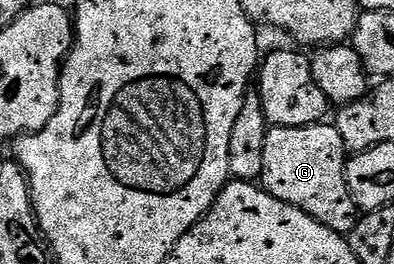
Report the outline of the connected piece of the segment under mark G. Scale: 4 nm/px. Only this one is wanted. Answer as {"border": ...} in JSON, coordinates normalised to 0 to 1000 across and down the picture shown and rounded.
{"border":[[[850,466],[779,470],[764,485],[683,481],[675,583],[665,583],[657,693],[695,750],[766,795],[843,879],[898,871],[909,792],[883,716],[873,629],[878,580]]]}

